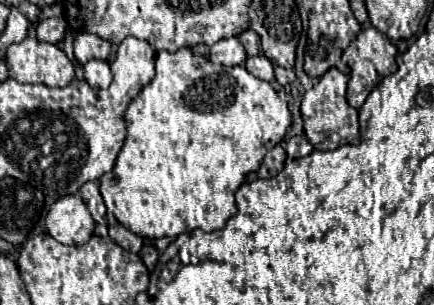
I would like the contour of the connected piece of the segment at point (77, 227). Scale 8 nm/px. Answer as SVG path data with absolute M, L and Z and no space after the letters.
M80 196L58 198L46 216L48 234L60 244L84 244L90 240L94 220Z

